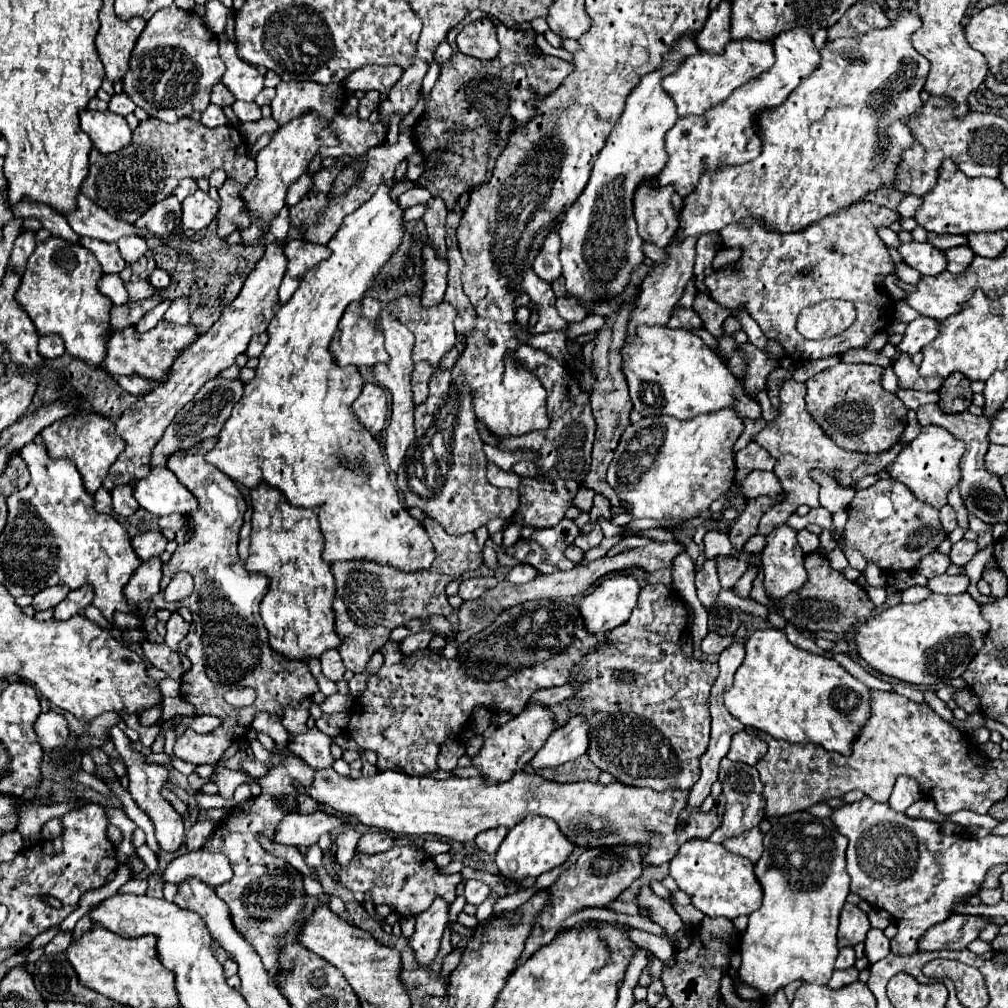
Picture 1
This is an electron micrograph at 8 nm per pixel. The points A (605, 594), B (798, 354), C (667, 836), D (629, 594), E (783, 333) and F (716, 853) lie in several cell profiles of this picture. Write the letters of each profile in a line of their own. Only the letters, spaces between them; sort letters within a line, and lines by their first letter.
A D
B E
C
F

